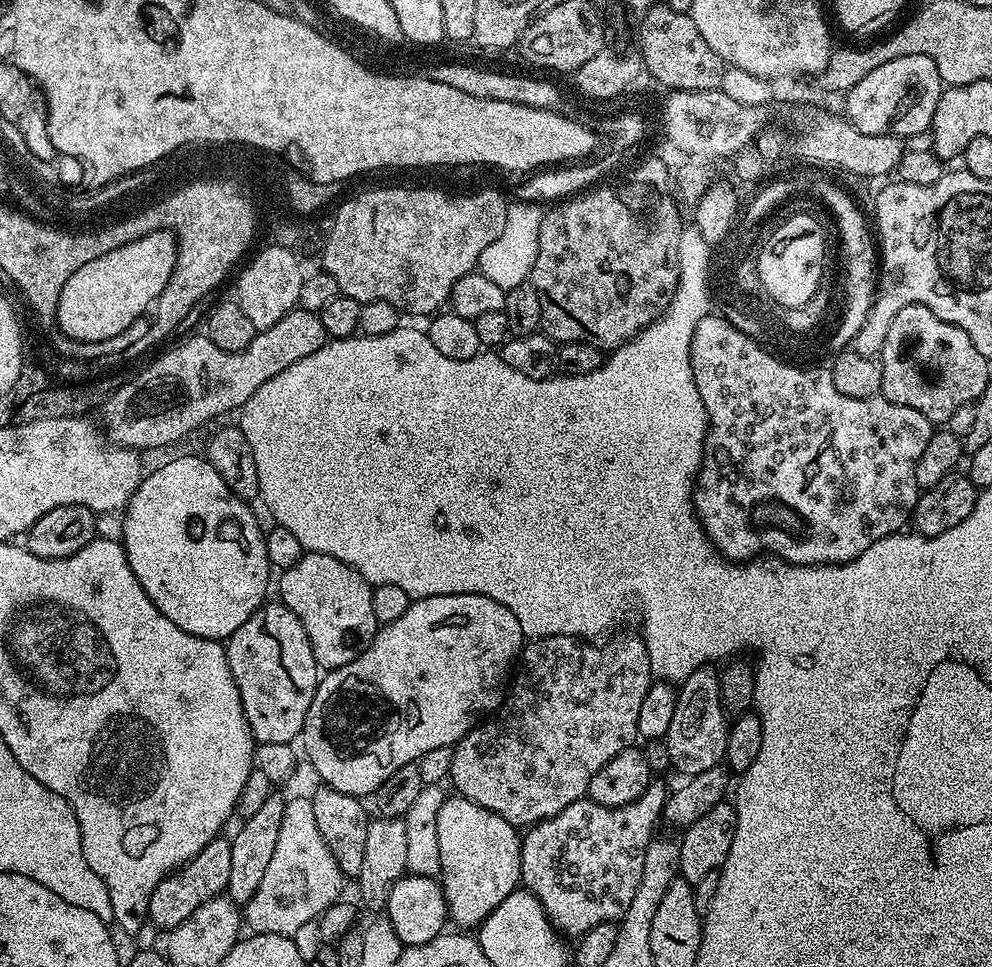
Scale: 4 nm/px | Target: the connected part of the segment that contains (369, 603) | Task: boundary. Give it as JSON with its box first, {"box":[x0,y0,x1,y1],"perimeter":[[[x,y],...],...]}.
{"box":[279,552,376,670],"perimeter":[[[305,552],[294,566],[283,569],[279,576],[279,599],[296,615],[298,622],[302,622],[306,638],[310,638],[317,669],[331,670],[354,662],[362,651],[361,646],[367,646],[376,637],[373,585],[346,566],[346,562],[330,558],[330,554]]]}

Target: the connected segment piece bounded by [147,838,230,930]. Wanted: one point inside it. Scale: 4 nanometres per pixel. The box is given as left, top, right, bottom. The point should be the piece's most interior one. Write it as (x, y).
(208, 874)

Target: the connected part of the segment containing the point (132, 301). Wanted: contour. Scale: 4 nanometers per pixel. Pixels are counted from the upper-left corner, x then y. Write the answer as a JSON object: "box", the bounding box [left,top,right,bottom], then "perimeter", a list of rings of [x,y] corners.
{"box":[60,236,173,343],"perimeter":[[[148,236],[140,239],[140,244],[118,246],[118,251],[88,262],[71,276],[60,299],[61,321],[67,329],[64,336],[86,343],[124,336],[127,328],[160,297],[173,270],[172,240],[168,236]]]}

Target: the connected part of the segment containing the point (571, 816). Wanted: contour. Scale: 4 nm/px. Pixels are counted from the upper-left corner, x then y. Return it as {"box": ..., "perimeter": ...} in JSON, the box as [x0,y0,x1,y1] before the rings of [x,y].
{"box":[520,782,670,938],"perimeter":[[[653,782],[633,804],[626,806],[607,808],[585,798],[566,806],[549,820],[539,820],[525,831],[528,833],[523,833],[520,841],[520,884],[544,907],[544,913],[557,933],[579,938],[594,926],[619,921],[626,914],[634,898],[634,890],[638,890],[638,882],[642,882],[646,849],[654,839],[655,832],[652,831],[656,823],[661,823],[669,795],[670,788]]]}

